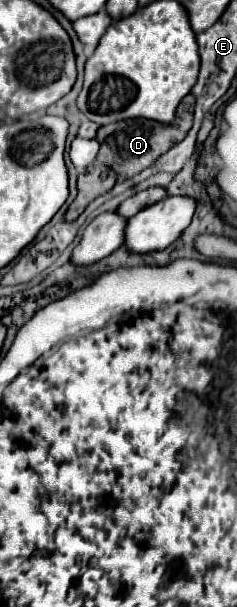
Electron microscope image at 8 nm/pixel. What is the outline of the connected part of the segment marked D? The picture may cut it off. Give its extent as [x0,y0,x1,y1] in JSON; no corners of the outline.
[96,94,194,178]

